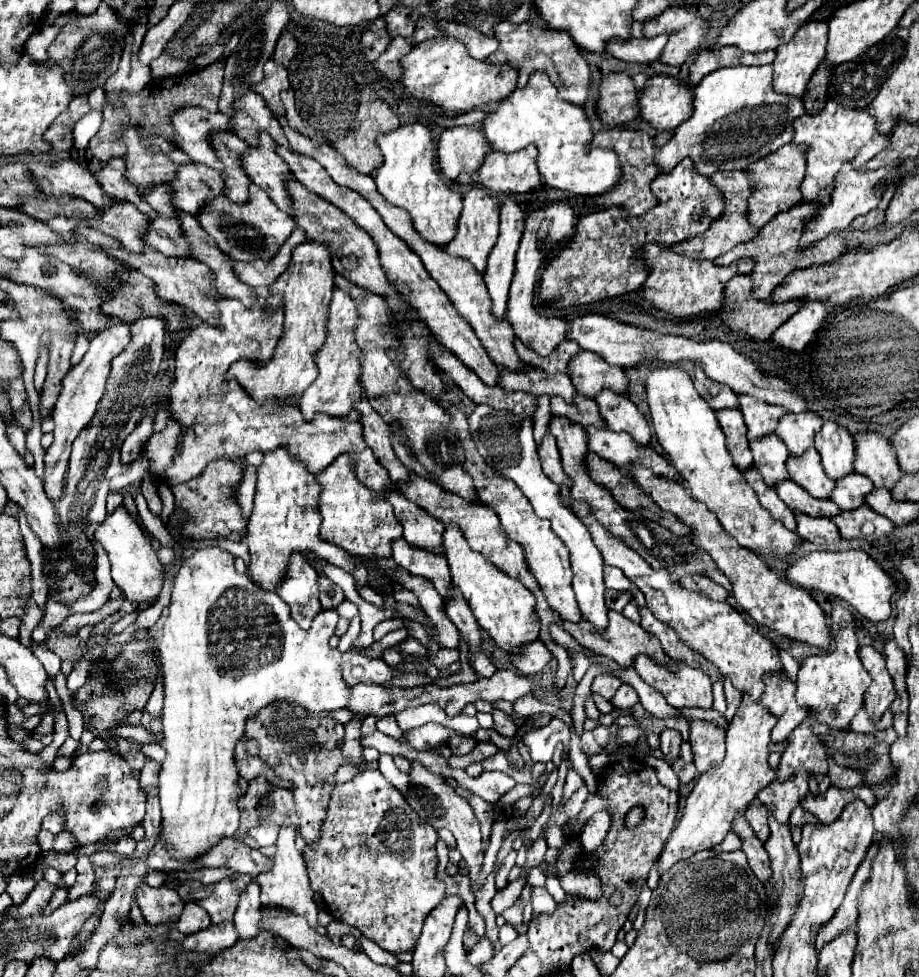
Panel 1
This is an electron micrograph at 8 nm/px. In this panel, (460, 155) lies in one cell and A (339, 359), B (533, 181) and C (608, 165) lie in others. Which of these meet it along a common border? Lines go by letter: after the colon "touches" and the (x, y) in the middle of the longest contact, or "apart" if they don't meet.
A: apart
B: touches (484, 160)
C: touches (486, 137)

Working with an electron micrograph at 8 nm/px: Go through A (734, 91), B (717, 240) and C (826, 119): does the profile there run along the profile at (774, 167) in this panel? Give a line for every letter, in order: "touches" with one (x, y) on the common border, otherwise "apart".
A: touches (768, 154)
B: touches (748, 200)
C: touches (805, 168)

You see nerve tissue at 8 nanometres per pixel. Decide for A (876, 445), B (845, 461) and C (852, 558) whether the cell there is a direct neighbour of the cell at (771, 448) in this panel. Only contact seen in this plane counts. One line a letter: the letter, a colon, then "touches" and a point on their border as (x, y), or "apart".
A: apart
B: apart
C: apart

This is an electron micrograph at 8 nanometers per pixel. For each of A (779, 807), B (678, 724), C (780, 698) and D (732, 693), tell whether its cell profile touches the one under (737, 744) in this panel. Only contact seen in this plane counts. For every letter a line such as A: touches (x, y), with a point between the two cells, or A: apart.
A: touches (764, 787)
B: apart
C: touches (773, 714)
D: touches (737, 707)

